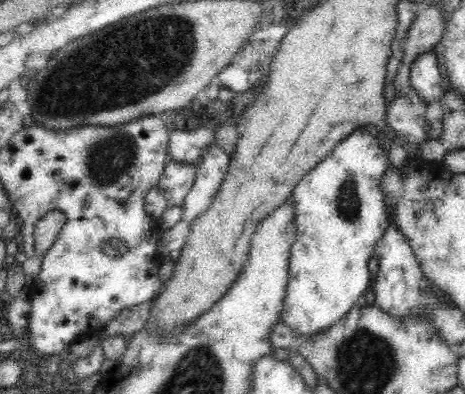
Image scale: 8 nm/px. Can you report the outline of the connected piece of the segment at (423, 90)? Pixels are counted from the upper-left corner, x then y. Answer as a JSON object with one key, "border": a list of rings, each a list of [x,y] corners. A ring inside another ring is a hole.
{"border":[[[432,51],[419,55],[411,65],[411,85],[422,102],[428,105],[440,101],[442,97],[442,78],[438,70],[439,52]]]}

